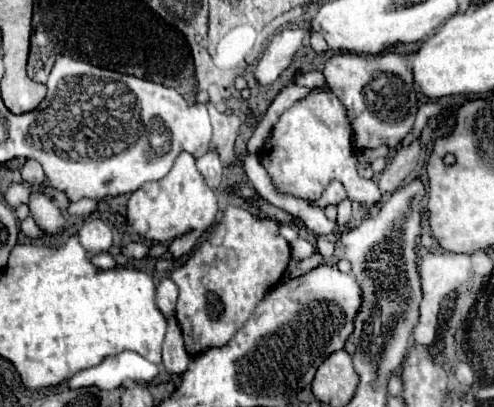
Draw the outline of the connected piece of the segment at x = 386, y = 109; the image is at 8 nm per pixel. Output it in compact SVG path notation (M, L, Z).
M334 54L322 70L328 88L340 98L352 118L352 146L356 152L378 148L382 144L396 146L412 130L418 100L414 90L408 56L400 54Z

